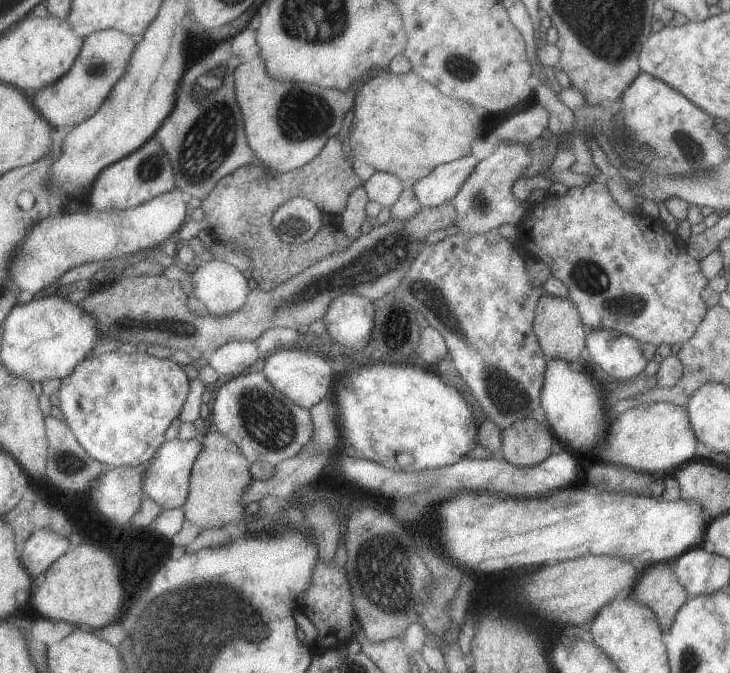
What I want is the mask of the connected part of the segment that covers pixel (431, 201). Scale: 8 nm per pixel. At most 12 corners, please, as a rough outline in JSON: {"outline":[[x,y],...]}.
{"outline":[[475,154],[413,182],[423,207],[453,199],[478,164]]}

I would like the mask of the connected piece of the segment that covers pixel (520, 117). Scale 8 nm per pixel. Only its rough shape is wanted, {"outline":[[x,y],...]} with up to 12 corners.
{"outline":[[540,103],[492,130],[495,140],[531,144],[548,127]]}

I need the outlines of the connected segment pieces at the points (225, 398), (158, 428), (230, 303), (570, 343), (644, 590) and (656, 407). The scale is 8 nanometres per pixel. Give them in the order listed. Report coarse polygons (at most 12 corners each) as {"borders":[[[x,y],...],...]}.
{"borders":[[[265,370],[218,390],[210,425],[252,464],[316,439],[313,413]],[[141,348],[89,357],[58,392],[90,454],[147,465],[192,392]],[[216,258],[191,278],[215,317],[242,310],[256,285]],[[544,292],[534,332],[550,359],[582,363],[587,326],[575,304]],[[667,561],[642,569],[630,593],[664,633],[690,596]],[[642,403],[611,421],[600,456],[643,473],[697,459],[686,407]]]}

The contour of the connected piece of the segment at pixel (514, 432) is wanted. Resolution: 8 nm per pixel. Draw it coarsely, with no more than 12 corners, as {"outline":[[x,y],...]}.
{"outline":[[533,416],[502,429],[504,459],[515,467],[546,460],[556,439]]}

